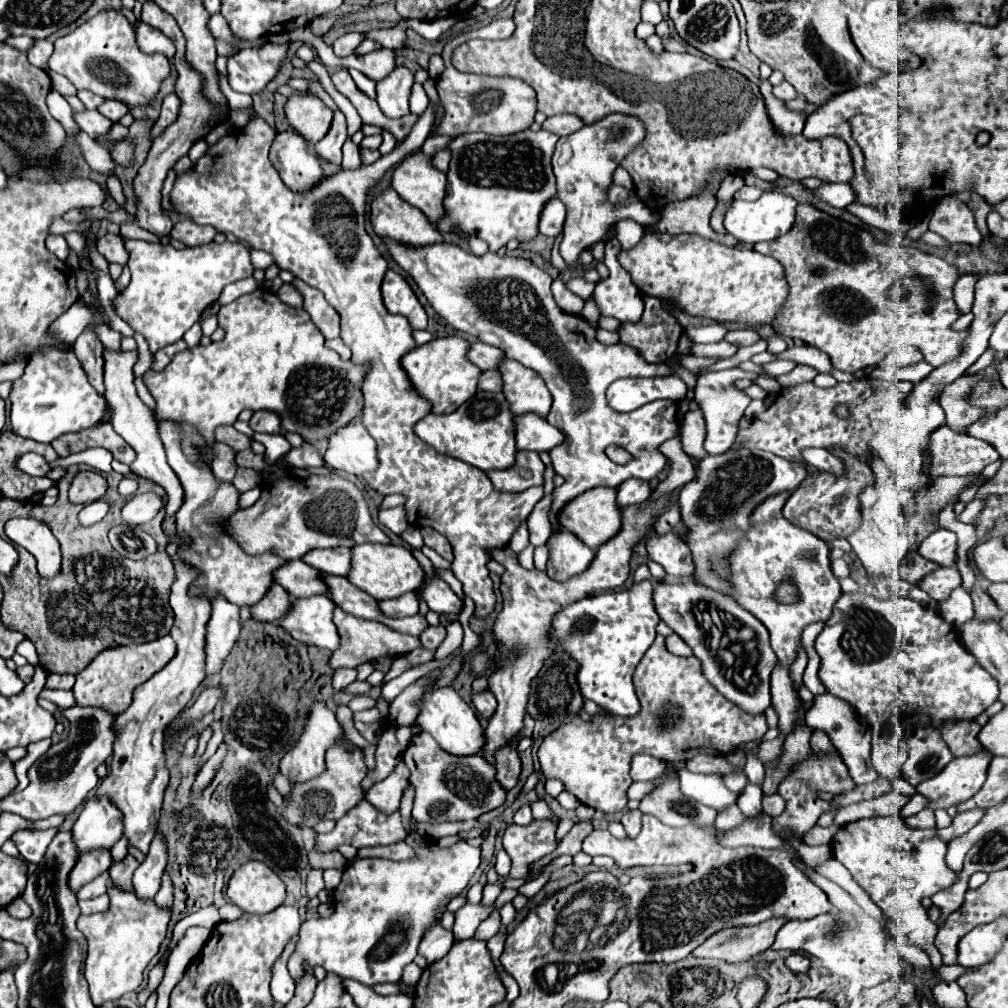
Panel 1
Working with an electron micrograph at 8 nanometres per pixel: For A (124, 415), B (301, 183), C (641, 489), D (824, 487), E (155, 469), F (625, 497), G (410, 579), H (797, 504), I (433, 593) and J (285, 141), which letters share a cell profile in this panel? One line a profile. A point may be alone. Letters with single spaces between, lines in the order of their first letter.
A E
B J
C F
D H
G
I

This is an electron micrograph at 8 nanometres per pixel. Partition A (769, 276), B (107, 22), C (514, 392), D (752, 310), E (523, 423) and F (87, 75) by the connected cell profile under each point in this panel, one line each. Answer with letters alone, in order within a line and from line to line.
A D
B F
C
E

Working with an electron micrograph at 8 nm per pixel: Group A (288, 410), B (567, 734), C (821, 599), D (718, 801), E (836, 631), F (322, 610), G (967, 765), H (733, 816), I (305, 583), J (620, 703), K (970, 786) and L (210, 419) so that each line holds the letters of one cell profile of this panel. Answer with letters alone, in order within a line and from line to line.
A L
B
C
D
E
F
G K
H
I
J

